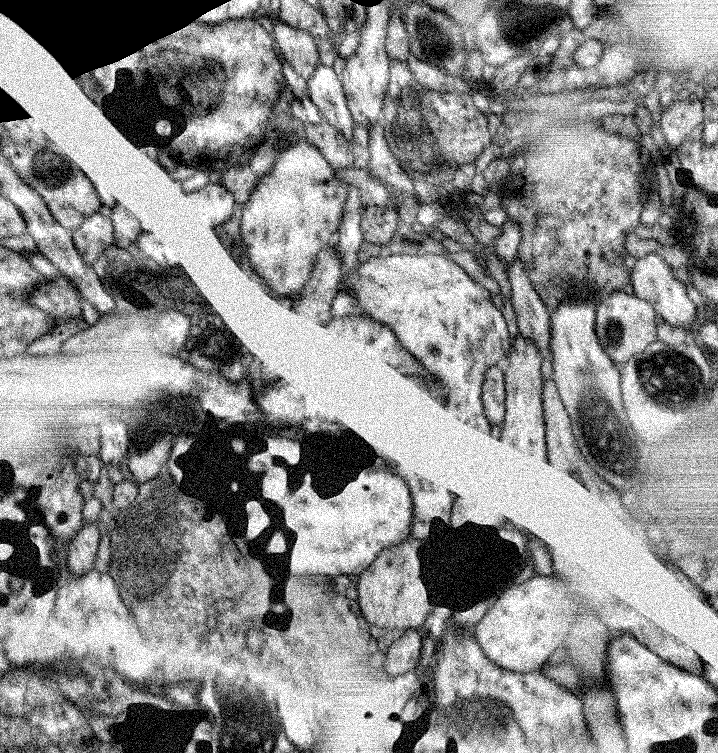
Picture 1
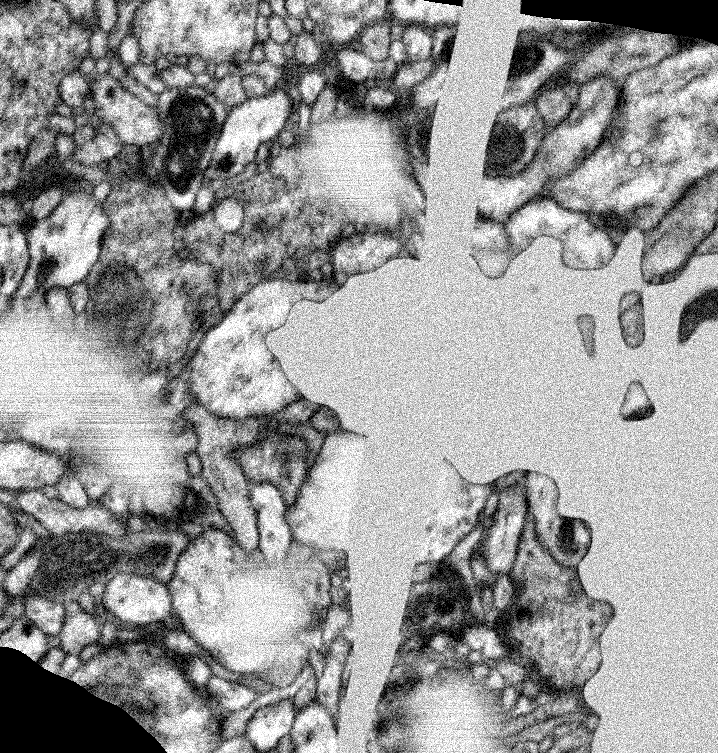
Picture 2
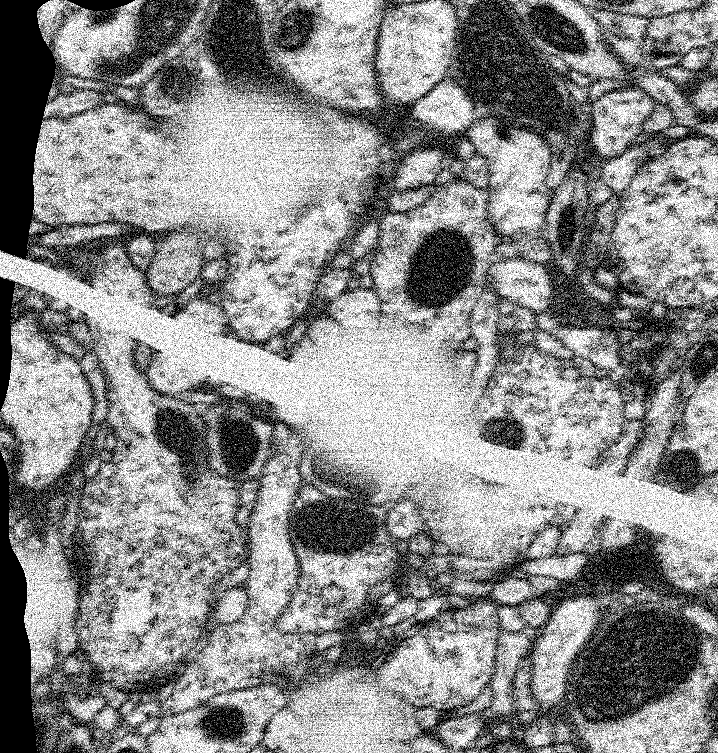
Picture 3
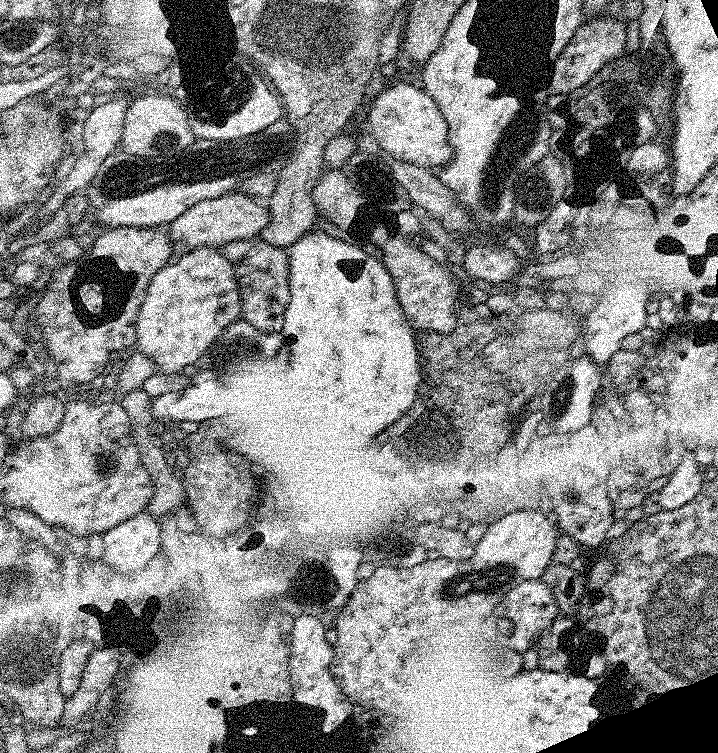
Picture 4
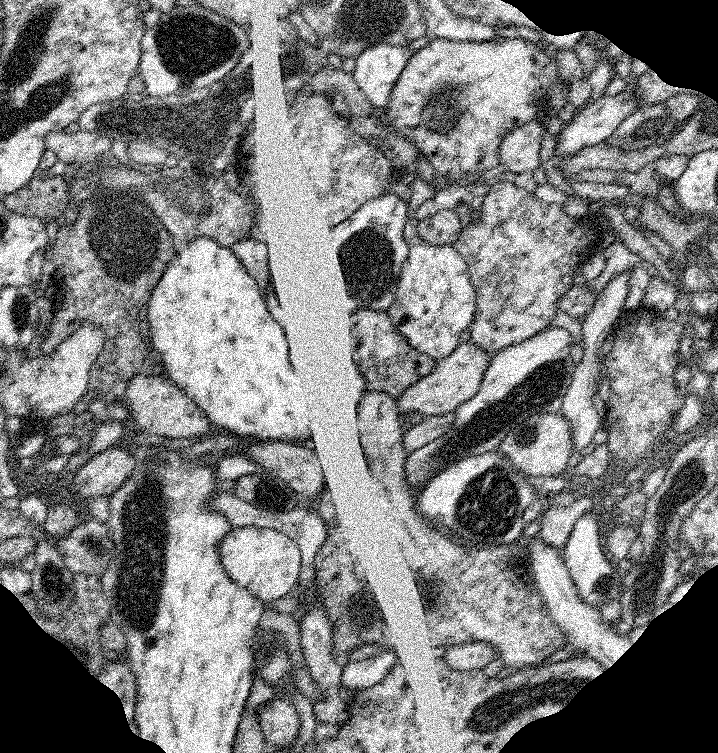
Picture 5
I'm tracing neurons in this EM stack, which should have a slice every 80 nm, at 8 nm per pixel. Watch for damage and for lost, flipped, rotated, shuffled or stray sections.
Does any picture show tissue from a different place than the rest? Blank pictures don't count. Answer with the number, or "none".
3

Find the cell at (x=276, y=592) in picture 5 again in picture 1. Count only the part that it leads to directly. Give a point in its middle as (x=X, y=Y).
(x=531, y=620)

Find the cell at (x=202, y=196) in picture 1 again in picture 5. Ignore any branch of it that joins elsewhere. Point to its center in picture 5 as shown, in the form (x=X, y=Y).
(x=379, y=67)

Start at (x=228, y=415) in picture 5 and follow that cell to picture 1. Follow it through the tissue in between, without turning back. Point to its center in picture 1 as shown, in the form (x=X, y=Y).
(x=309, y=514)

